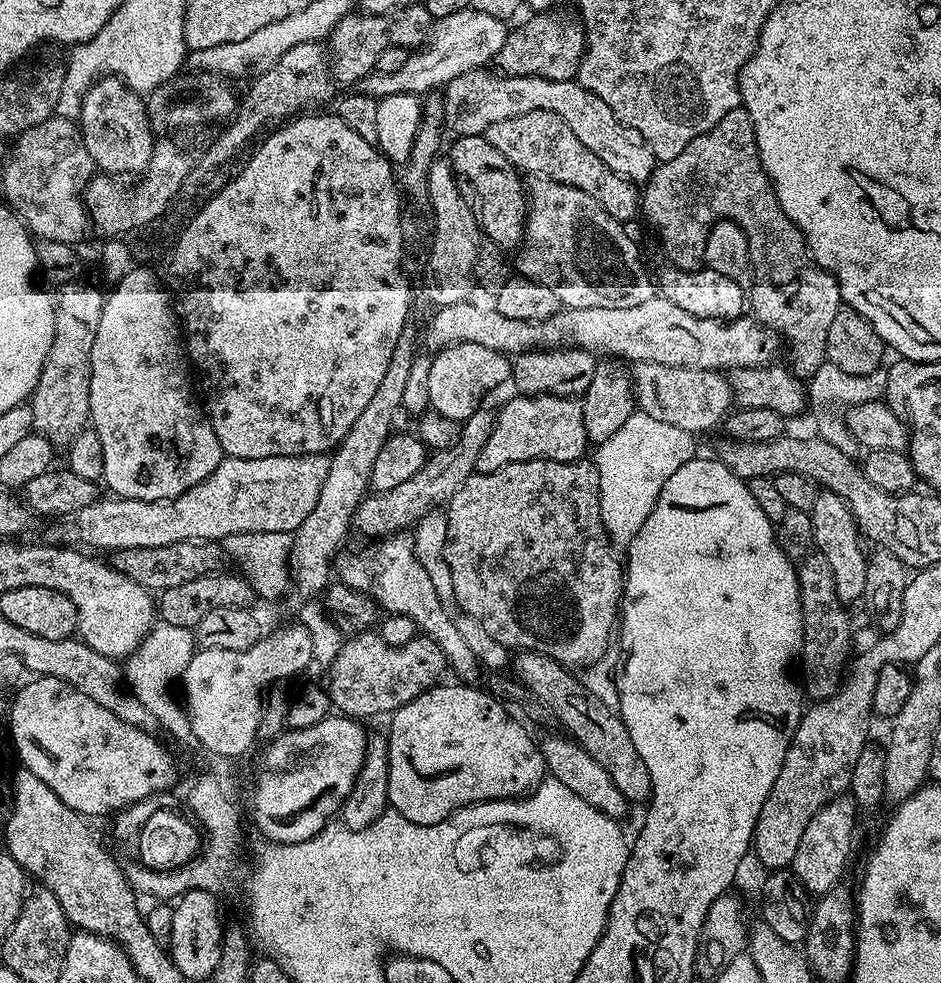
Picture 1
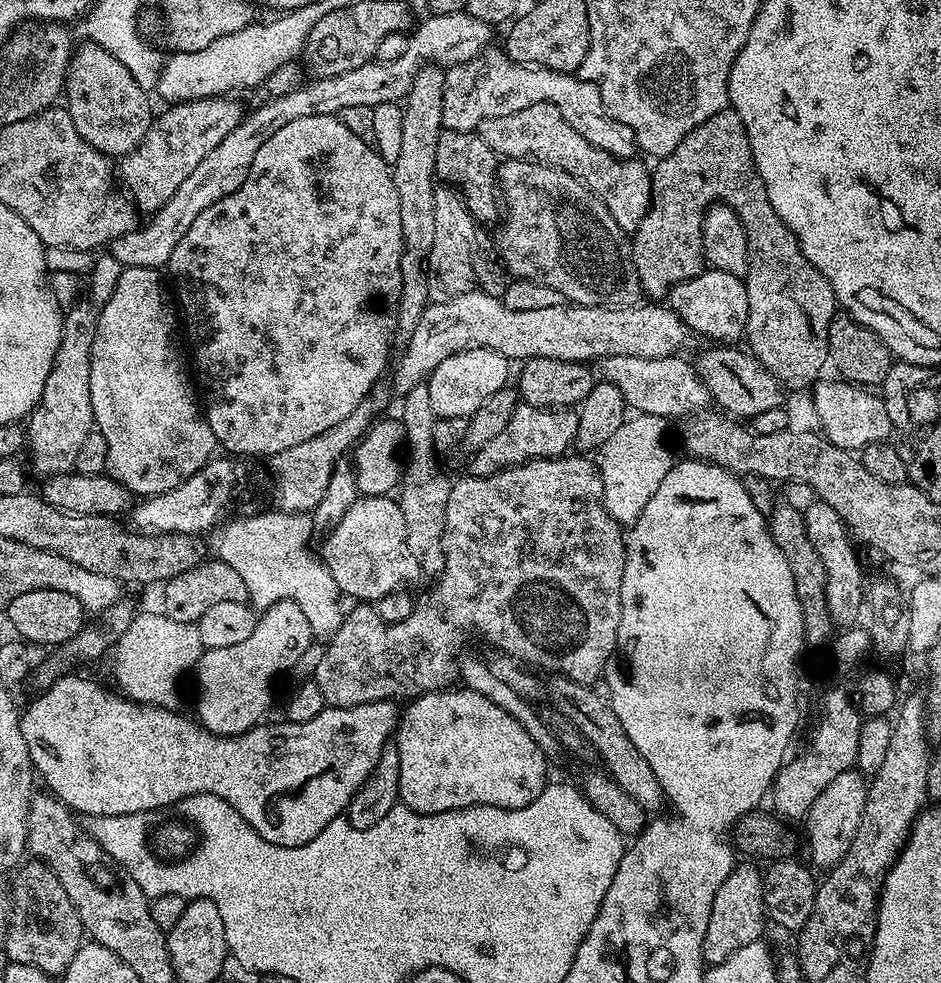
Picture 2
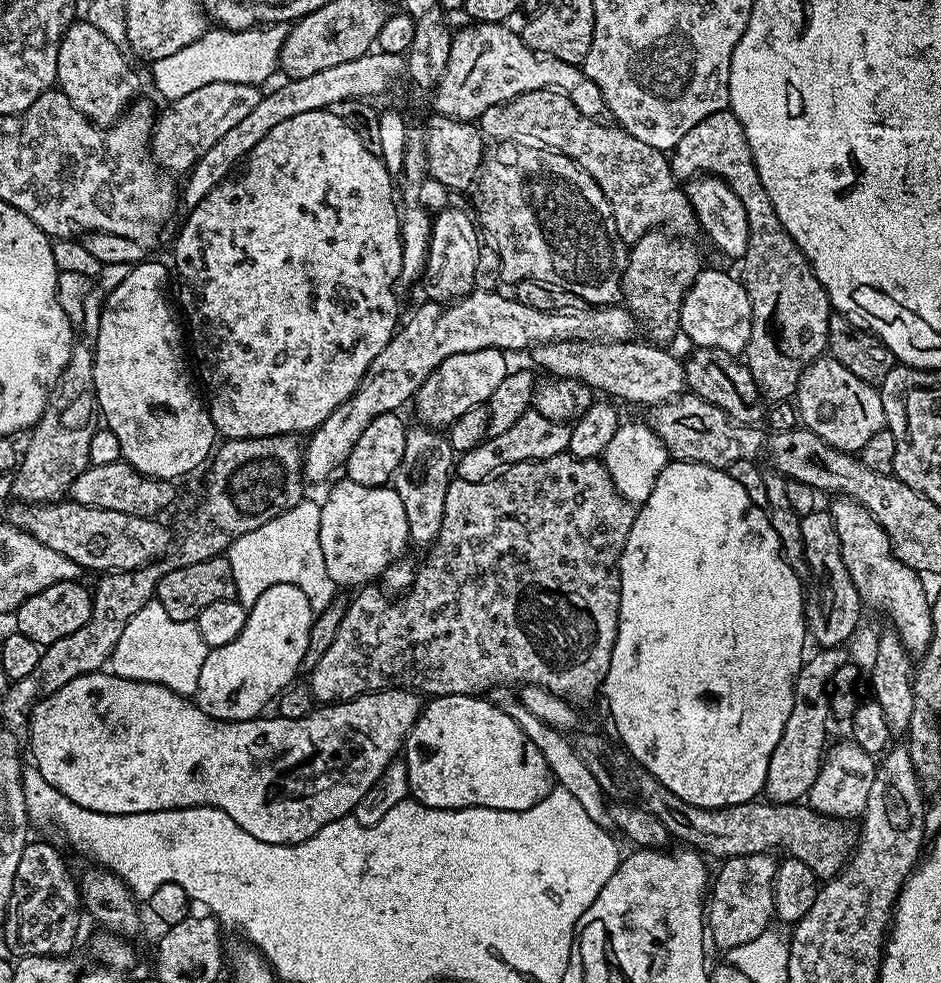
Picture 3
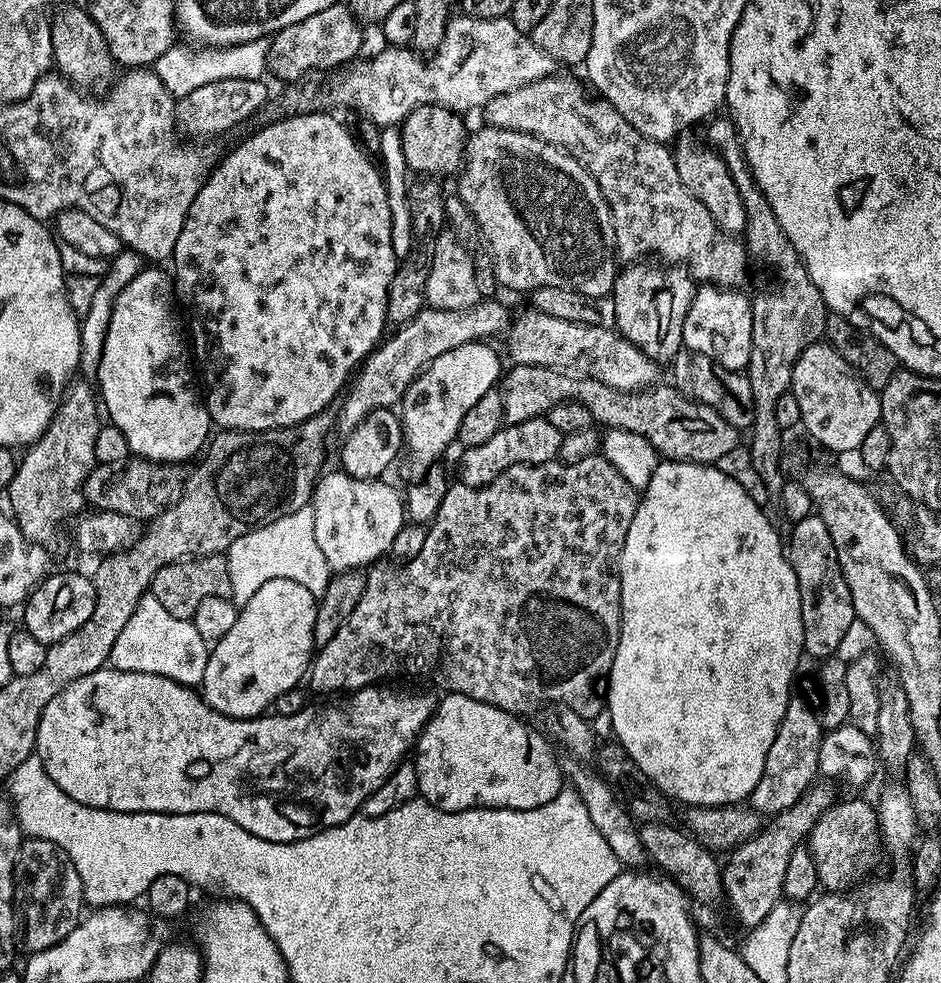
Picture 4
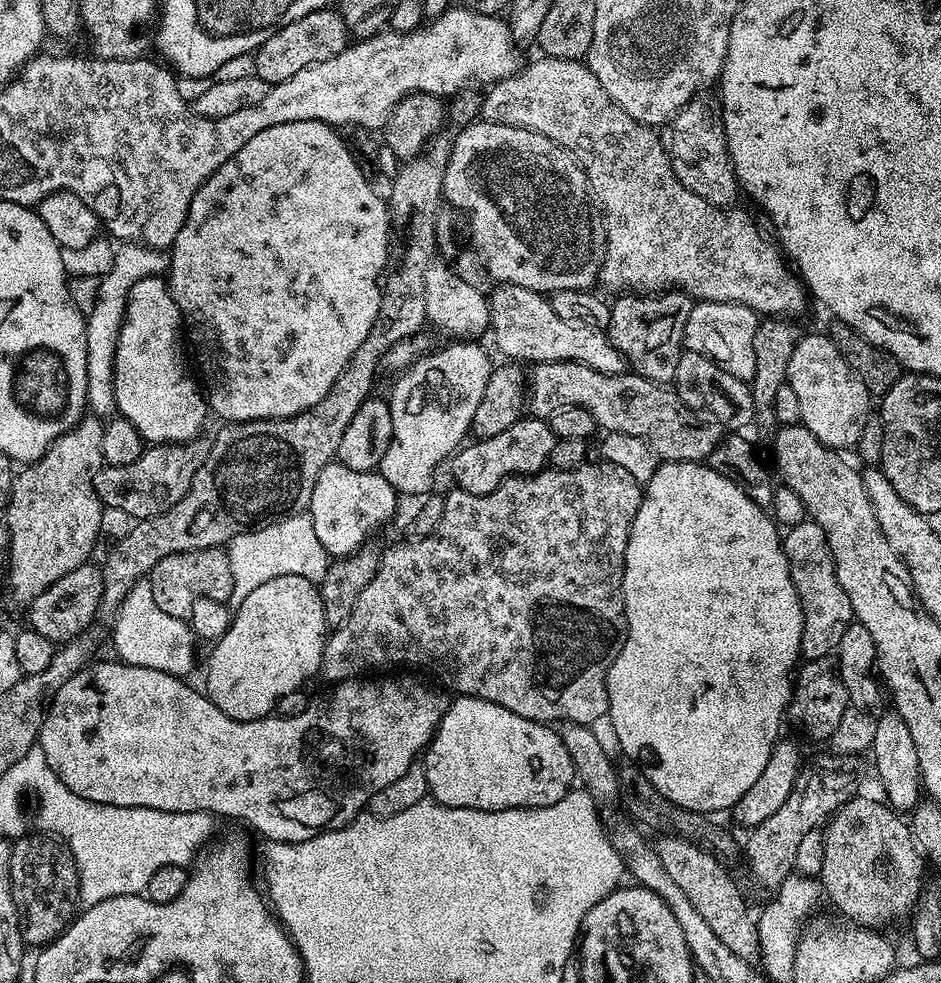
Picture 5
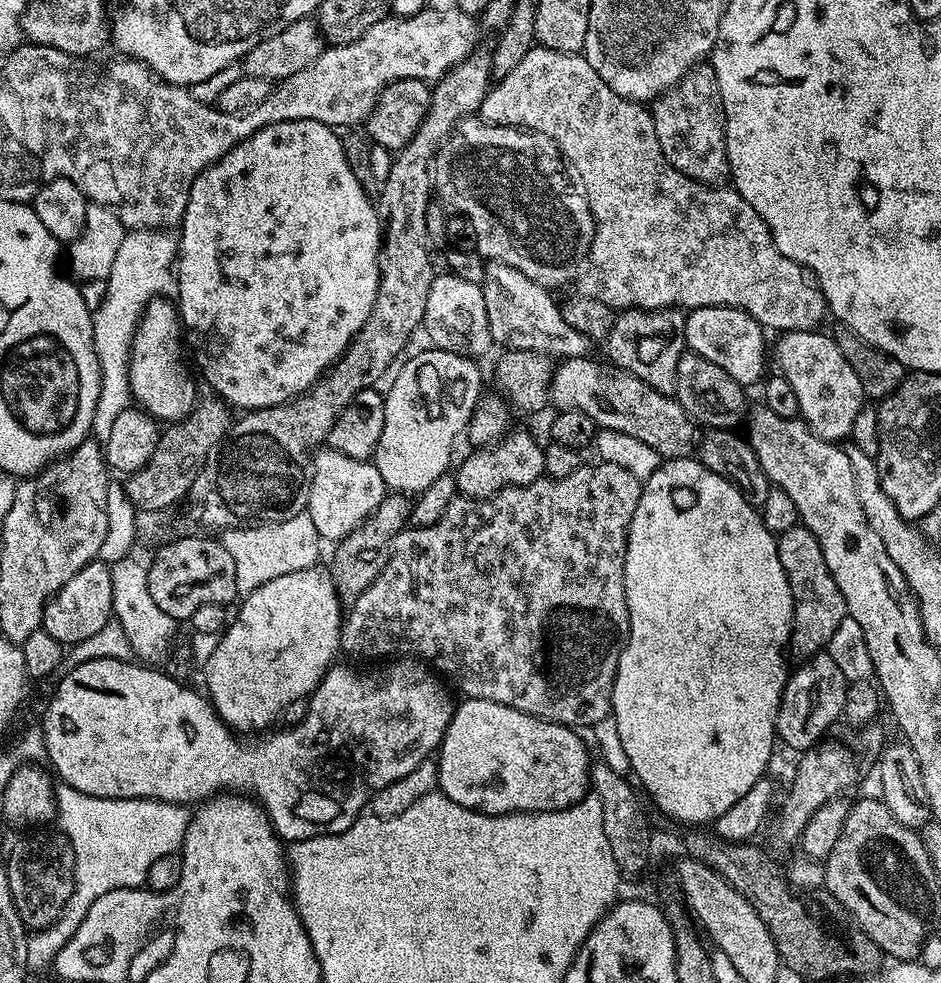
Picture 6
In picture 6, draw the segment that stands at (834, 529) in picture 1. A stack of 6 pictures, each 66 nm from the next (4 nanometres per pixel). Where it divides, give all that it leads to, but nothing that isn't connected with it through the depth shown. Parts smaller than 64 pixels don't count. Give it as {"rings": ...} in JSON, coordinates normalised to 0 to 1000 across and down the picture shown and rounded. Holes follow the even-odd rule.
{"rings":[[[847,535],[830,541],[825,554],[827,568],[831,568],[831,580],[835,580],[835,588],[840,592],[840,604],[844,608],[841,666],[843,663],[852,667],[850,669],[860,669],[875,664],[882,649],[886,649],[886,641],[891,641],[895,629],[901,626],[895,600],[891,600],[891,592],[886,592],[886,584],[882,584],[882,576],[878,576],[874,555],[869,555],[869,547],[862,539]]]}

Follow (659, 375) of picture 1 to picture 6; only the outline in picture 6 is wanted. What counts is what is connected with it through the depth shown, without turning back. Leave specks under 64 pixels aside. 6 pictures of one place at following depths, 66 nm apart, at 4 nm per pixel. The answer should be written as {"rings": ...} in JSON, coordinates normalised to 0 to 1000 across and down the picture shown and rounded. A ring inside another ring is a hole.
{"rings":[[[520,266],[514,273],[514,283],[511,289],[515,304],[518,323],[521,327],[524,349],[540,356],[555,355],[576,359],[583,364],[604,365],[626,361],[629,348],[625,342],[615,340],[599,323],[597,323],[595,309],[588,305],[586,296],[560,283],[553,275],[538,271],[537,268]]]}

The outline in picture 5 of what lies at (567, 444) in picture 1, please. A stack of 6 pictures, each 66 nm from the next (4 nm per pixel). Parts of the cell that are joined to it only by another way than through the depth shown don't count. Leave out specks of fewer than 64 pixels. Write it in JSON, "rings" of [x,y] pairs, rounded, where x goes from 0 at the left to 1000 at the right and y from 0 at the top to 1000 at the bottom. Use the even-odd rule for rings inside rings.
{"rings":[[[554,425],[538,433],[533,442],[525,442],[525,446],[506,446],[501,450],[494,451],[479,465],[480,484],[488,499],[511,505],[521,503],[521,498],[544,484],[567,484],[579,479],[583,475],[584,458],[589,458],[592,446],[584,437],[581,426]]]}

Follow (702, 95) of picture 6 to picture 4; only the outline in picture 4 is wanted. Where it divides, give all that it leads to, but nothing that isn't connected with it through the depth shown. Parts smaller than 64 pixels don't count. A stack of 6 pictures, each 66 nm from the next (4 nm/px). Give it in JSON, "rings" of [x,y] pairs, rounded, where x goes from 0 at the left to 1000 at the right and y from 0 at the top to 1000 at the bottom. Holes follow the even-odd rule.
{"rings":[[[735,136],[724,137],[716,146],[716,166],[725,189],[755,214],[755,222],[759,222],[763,232],[779,238],[790,237],[795,231],[795,215],[791,212],[791,198],[784,193],[772,165],[760,150],[731,137]]]}

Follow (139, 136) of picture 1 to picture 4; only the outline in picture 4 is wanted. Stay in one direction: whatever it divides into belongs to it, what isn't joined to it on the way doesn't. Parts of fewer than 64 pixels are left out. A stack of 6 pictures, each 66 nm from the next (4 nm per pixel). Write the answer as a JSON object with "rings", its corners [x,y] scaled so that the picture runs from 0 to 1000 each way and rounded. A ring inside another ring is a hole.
{"rings":[[[68,4],[62,8],[54,13],[55,60],[58,72],[86,92],[111,89],[114,91],[120,84],[119,72],[124,72],[125,66],[119,60],[108,31],[104,31],[92,7],[85,5],[84,8],[81,4]]]}

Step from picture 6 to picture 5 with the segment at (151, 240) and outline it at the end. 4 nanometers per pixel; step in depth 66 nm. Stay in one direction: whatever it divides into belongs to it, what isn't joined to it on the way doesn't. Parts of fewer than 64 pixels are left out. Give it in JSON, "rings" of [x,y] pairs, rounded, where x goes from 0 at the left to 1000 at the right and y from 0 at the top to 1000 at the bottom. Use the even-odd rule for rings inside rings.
{"rings":[[[132,246],[123,252],[121,271],[113,280],[105,282],[106,306],[91,321],[91,383],[94,385],[94,410],[97,422],[115,425],[123,414],[119,396],[119,365],[123,362],[123,345],[132,330],[132,312],[136,301],[147,287],[160,281],[177,278],[180,261],[171,253],[157,252],[153,248]]]}

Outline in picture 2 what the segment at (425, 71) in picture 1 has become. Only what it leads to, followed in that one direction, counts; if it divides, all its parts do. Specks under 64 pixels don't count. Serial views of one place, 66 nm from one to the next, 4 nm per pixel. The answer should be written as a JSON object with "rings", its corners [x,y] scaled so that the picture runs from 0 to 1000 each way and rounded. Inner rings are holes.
{"rings":[[[496,10],[487,14],[456,15],[454,19],[447,24],[445,21],[441,25],[440,32],[434,37],[431,55],[426,55],[424,59],[418,61],[396,60],[379,69],[367,69],[354,72],[352,75],[344,75],[341,81],[332,81],[328,85],[327,82],[320,84],[318,90],[308,92],[304,96],[282,101],[282,106],[274,107],[269,114],[267,111],[255,126],[249,128],[249,132],[244,132],[244,136],[240,136],[240,140],[236,140],[236,144],[232,144],[232,149],[227,149],[227,153],[223,153],[223,157],[219,157],[219,161],[215,161],[215,165],[210,165],[210,169],[206,169],[202,181],[196,182],[193,189],[189,189],[189,193],[185,193],[185,201],[181,201],[169,214],[160,217],[158,224],[162,225],[154,232],[153,229],[147,230],[118,245],[117,259],[133,273],[173,274],[181,267],[181,258],[185,258],[185,250],[189,250],[189,246],[193,246],[193,238],[198,238],[198,234],[202,234],[202,230],[206,230],[210,218],[215,218],[215,214],[227,210],[227,205],[249,197],[249,193],[253,193],[253,189],[257,189],[257,185],[261,185],[261,181],[266,177],[266,169],[270,169],[270,157],[274,157],[274,149],[278,149],[278,144],[283,144],[283,140],[287,140],[287,136],[300,132],[300,128],[305,128],[306,125],[312,124],[317,120],[357,118],[368,108],[389,108],[396,111],[406,104],[428,103],[429,99],[434,97],[438,80],[448,66],[462,63],[469,67],[479,67],[495,63],[499,59],[510,56],[515,49],[520,48],[522,41],[519,40],[525,33],[524,25],[504,18]]]}

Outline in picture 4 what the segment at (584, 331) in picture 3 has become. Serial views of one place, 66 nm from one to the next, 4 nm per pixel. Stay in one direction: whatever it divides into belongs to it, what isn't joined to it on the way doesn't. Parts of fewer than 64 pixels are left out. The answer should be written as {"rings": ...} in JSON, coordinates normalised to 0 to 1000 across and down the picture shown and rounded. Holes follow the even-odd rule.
{"rings":[[[514,303],[505,313],[495,315],[470,315],[452,311],[436,328],[424,331],[420,335],[421,339],[417,343],[413,341],[401,353],[377,381],[372,396],[365,404],[367,407],[361,415],[361,423],[359,419],[356,424],[356,434],[360,438],[362,435],[362,440],[369,442],[376,437],[376,433],[380,433],[380,429],[385,429],[385,425],[389,425],[389,421],[403,415],[420,416],[429,406],[436,389],[440,389],[440,385],[457,368],[461,368],[465,360],[474,360],[474,356],[482,356],[486,352],[495,352],[503,348],[522,347],[522,342],[527,342],[530,338],[539,339],[542,319],[540,321],[539,311],[529,306],[527,303]]]}

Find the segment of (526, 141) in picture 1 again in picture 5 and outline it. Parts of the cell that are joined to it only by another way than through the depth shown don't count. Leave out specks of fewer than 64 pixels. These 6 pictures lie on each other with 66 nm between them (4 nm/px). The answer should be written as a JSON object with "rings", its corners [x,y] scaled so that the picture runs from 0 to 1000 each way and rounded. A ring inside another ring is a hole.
{"rings":[[[575,56],[573,60],[565,61],[562,65],[560,62],[553,72],[547,73],[545,77],[522,86],[515,93],[519,95],[513,95],[512,98],[512,118],[513,121],[526,126],[541,126],[547,130],[562,130],[572,136],[576,136],[580,140],[588,142],[590,146],[594,146],[596,151],[604,152],[612,160],[614,166],[621,170],[621,175],[625,179],[625,186],[629,188],[630,200],[642,217],[642,233],[646,243],[646,249],[642,252],[642,266],[638,272],[635,282],[639,290],[642,288],[650,296],[650,299],[663,299],[666,297],[672,299],[696,299],[707,295],[722,295],[730,297],[736,306],[740,307],[753,305],[755,307],[780,307],[789,311],[797,311],[797,315],[801,315],[812,323],[847,323],[846,321],[852,320],[858,315],[861,298],[854,286],[835,268],[830,253],[819,243],[816,245],[808,237],[807,230],[793,217],[785,216],[785,211],[764,212],[746,201],[742,201],[742,197],[729,193],[725,189],[725,185],[721,185],[721,181],[716,177],[714,162],[708,157],[706,146],[701,142],[701,134],[696,129],[670,120],[670,116],[665,116],[665,112],[661,112],[661,108],[657,108],[657,104],[652,104],[652,100],[648,100],[648,96],[644,96],[644,92],[640,92],[640,83],[635,83],[635,79],[631,79],[631,75],[626,71],[624,64],[579,56]]]}

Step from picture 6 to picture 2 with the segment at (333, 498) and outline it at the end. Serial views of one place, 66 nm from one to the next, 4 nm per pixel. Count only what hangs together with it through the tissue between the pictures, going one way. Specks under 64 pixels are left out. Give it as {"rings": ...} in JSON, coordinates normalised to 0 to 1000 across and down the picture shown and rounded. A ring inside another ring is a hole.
{"rings":[[[416,504],[383,505],[366,522],[362,529],[352,534],[344,549],[342,569],[351,580],[355,592],[359,592],[367,607],[375,606],[378,612],[401,612],[408,605],[424,603],[437,590],[447,589],[448,579],[436,568],[436,555],[431,555],[431,527],[424,512]]]}

